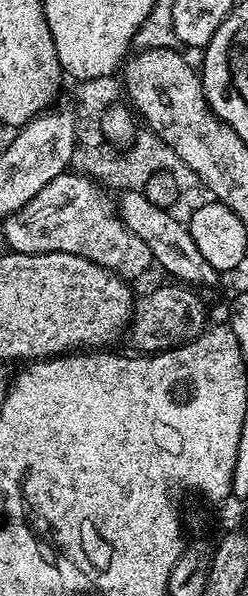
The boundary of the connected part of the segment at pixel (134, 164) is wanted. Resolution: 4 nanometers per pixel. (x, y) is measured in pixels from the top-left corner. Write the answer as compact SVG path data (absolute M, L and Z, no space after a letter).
M113 75L103 77L102 79L90 79L79 82L76 86L76 141L72 150L72 157L69 168L82 174L82 177L94 180L105 186L112 186L116 191L138 190L142 191L144 179L147 172L156 172L157 170L170 170L177 179L179 187L180 200L174 203L174 207L169 210L170 214L176 220L187 224L192 217L194 204L199 202L198 197L205 196L206 190L198 175L182 163L181 157L168 144L162 142L157 136L153 135L149 129L137 130L132 144L123 151L110 157L111 146L101 138L101 119L102 115L112 105L119 102L123 94L123 82L119 76Z

